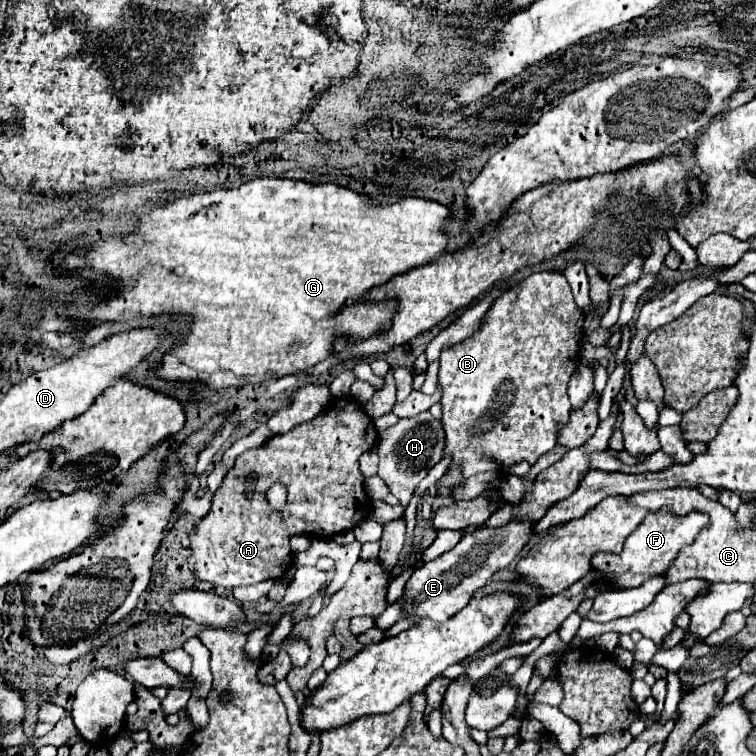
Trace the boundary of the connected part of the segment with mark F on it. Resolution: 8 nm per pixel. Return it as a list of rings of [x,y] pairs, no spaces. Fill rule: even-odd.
[[[668,510],[648,514],[642,524],[626,538],[624,550],[620,554],[598,554],[592,560],[592,570],[598,572],[600,584],[610,590],[624,590],[642,586],[652,576],[660,576],[666,572],[670,562],[678,556],[678,552],[692,544],[696,534],[708,524],[708,516],[700,512],[690,512],[684,518],[670,516]]]

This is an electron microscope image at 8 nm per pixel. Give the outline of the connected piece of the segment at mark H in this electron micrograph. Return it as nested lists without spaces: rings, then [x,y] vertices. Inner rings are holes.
[[[424,410],[412,418],[400,418],[388,430],[378,432],[378,444],[374,444],[374,448],[372,448],[380,456],[378,476],[386,482],[390,492],[398,498],[398,510],[402,514],[404,514],[406,504],[410,502],[414,490],[418,488],[420,480],[442,458],[444,442],[446,442],[446,436],[444,436],[442,420],[434,418],[428,410]]]

